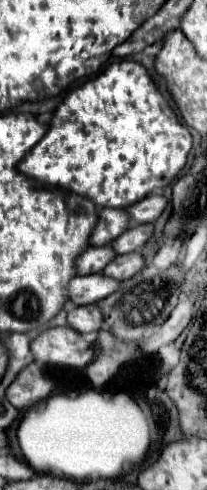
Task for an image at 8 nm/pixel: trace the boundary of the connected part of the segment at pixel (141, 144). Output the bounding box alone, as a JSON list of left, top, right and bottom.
[18,59,190,209]

